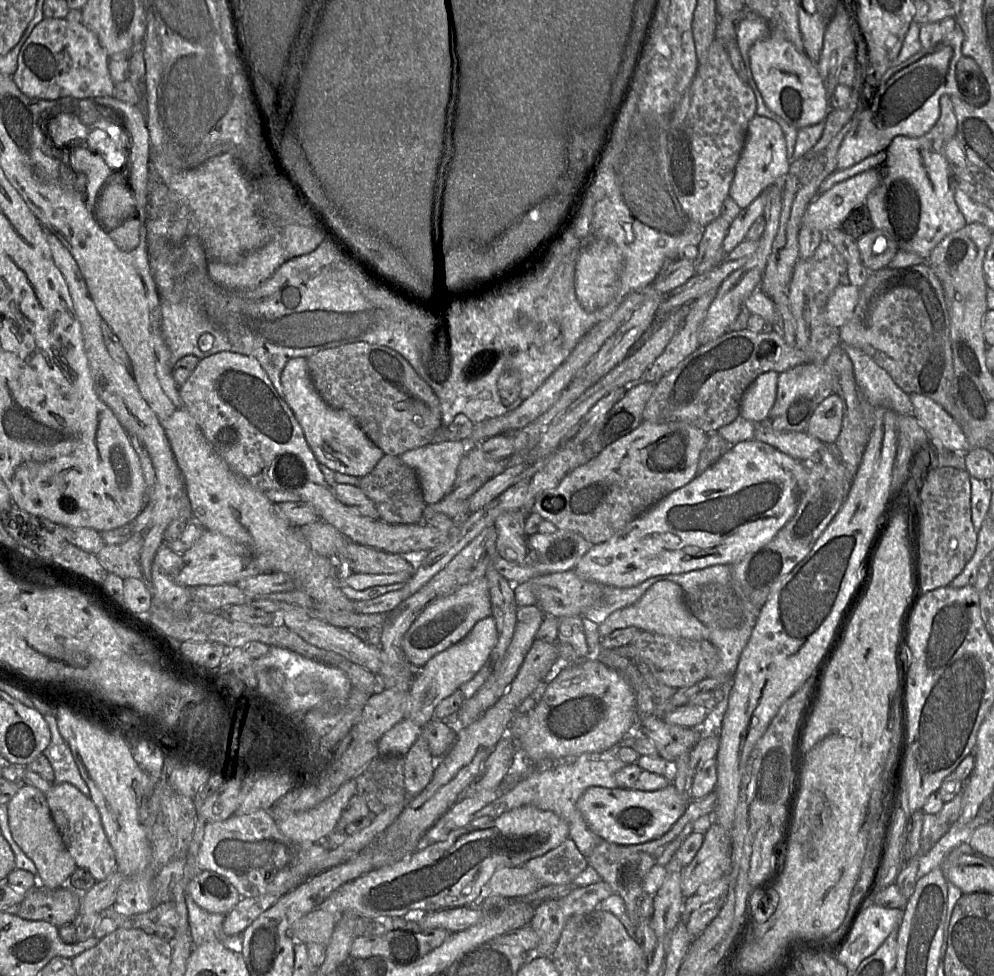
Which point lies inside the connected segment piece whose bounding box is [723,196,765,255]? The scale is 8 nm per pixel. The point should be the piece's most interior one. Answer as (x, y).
(738, 230)

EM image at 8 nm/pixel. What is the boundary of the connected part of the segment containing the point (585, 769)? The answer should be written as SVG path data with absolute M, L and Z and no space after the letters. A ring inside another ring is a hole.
M588 753L567 757L555 762L550 767L528 774L503 795L478 810L472 820L483 816L489 816L494 820L507 811L525 805L535 806L541 810L550 810L568 823L570 838L575 841L580 852L587 858L602 839L586 823L578 809L578 801L589 787L619 787L615 781L615 773L626 764L616 756L605 757L602 760L593 759Z

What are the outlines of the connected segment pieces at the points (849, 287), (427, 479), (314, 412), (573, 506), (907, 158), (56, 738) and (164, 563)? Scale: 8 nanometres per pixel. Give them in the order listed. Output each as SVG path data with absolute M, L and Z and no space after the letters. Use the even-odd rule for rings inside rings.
M840 284L830 295L825 308L825 323L841 328L849 322L859 298L859 288L853 284Z
M445 441L430 443L404 452L399 458L417 473L424 501L429 504L440 502L456 486L457 469L463 457L466 441Z
M307 358L290 359L281 373L281 383L285 402L300 424L306 442L319 464L359 478L373 470L384 453L367 437L352 415L343 409L331 407L323 400L311 380Z
M643 422L633 432L607 446L591 461L572 470L555 488L541 492L527 513L524 533L528 537L537 533L539 524L545 519L558 530L580 534L592 544L607 541L661 499L694 480L707 437L708 434L685 422Z
M949 95L940 98L940 116L933 128L920 137L896 136L886 149L887 158L882 166L880 184L867 196L864 203L873 228L889 233L896 241L898 249L917 254L928 259L933 249L949 234L963 228L967 222L955 197L956 178L949 165L945 149L947 143L956 136L957 117Z
M45 715L51 732L51 743L45 749L44 755L50 761L55 774L52 784L70 783L84 795L89 796L89 788L83 780L71 749L63 738L55 715Z
M162 543L156 552L151 568L152 599L180 608L190 601L190 586L177 582L177 575L183 566L181 554L173 552L166 543Z

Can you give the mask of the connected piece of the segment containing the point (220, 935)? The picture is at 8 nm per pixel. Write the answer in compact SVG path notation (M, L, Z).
M186 894L189 926L194 947L208 942L219 942L226 949L241 954L243 938L241 935L228 936L223 931L226 915L210 913L202 909L192 897Z

